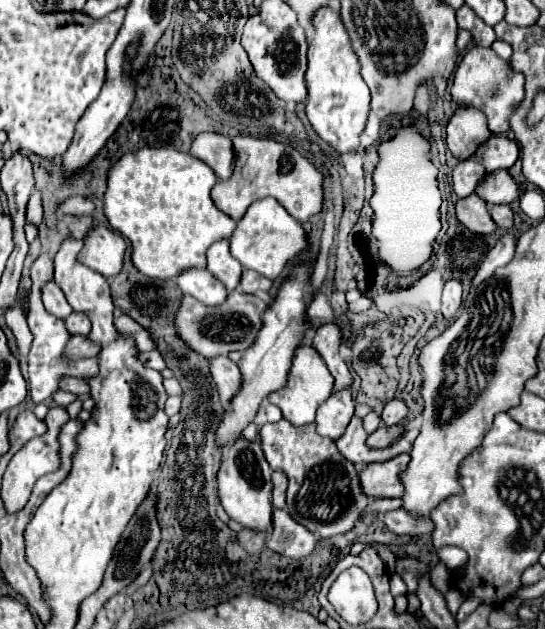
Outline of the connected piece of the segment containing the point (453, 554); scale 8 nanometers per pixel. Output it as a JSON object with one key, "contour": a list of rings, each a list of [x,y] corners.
{"contour":[[[446,546],[437,550],[439,559],[450,569],[462,567],[468,560],[468,555],[462,549],[454,546]]]}

